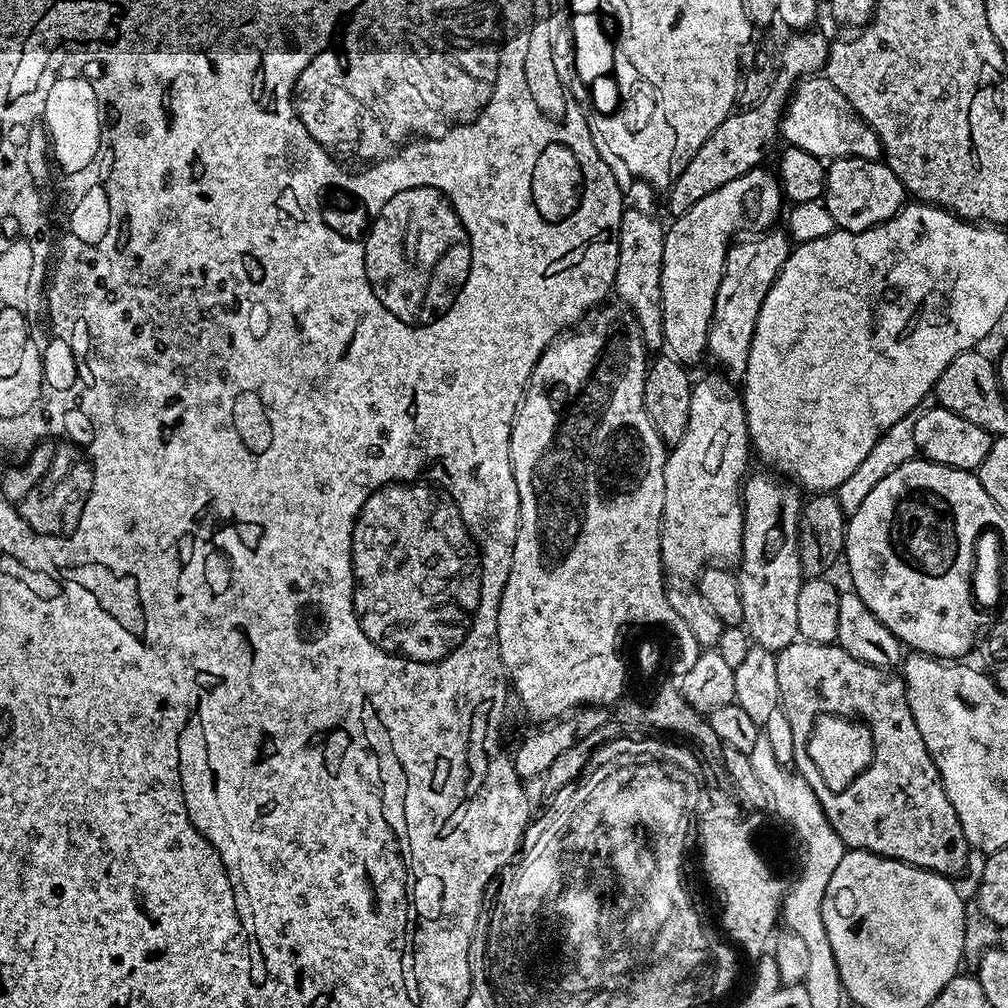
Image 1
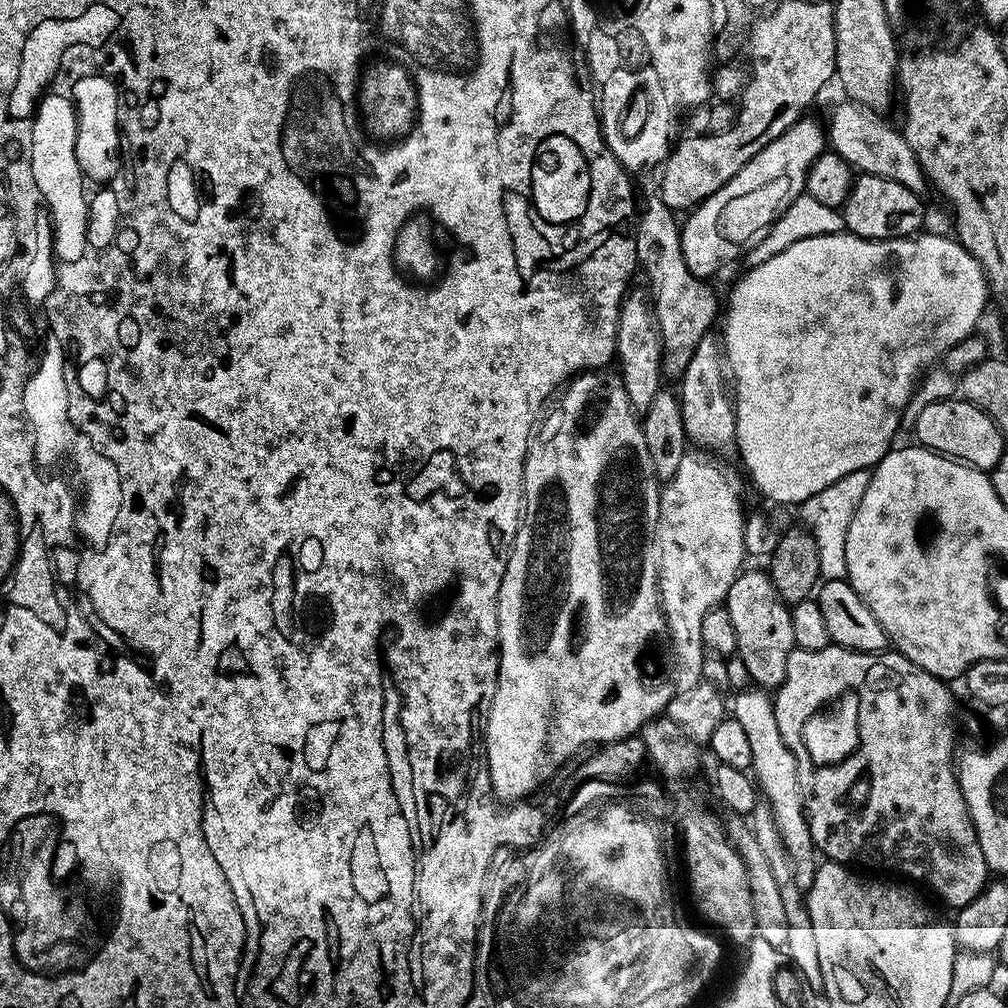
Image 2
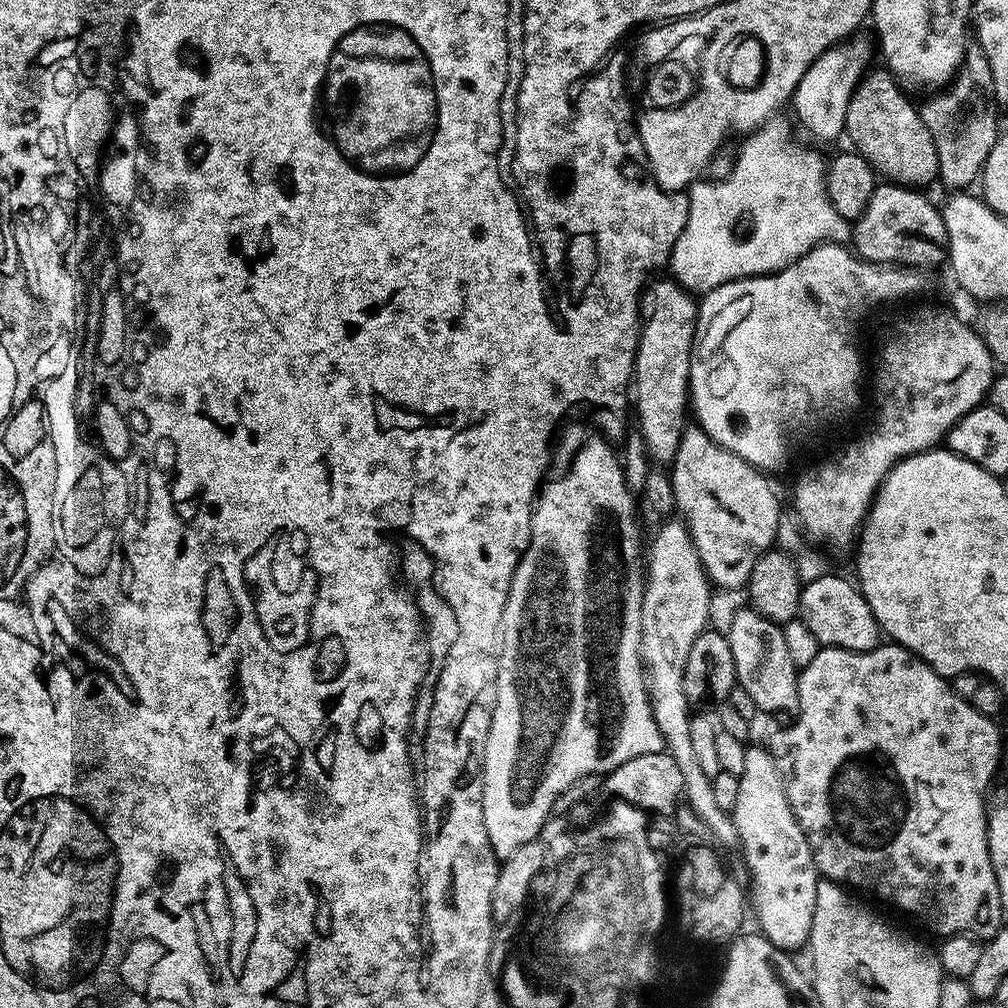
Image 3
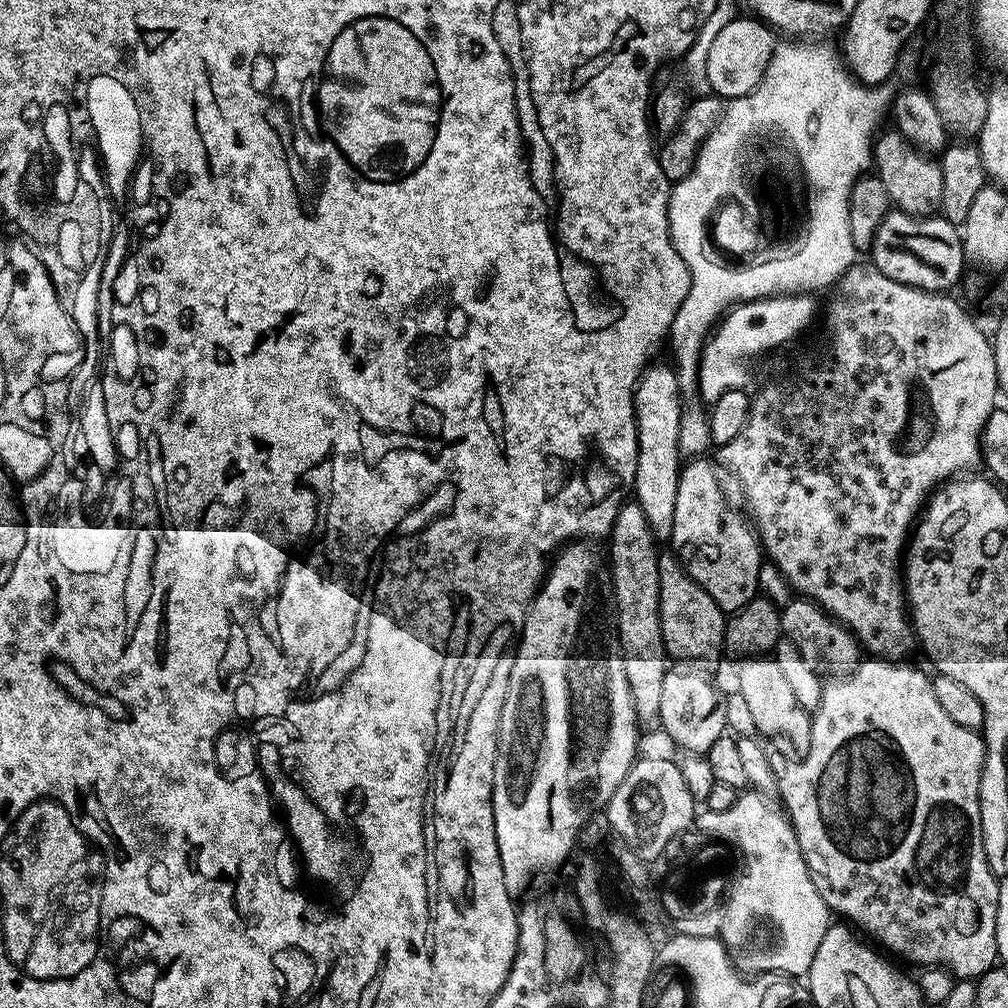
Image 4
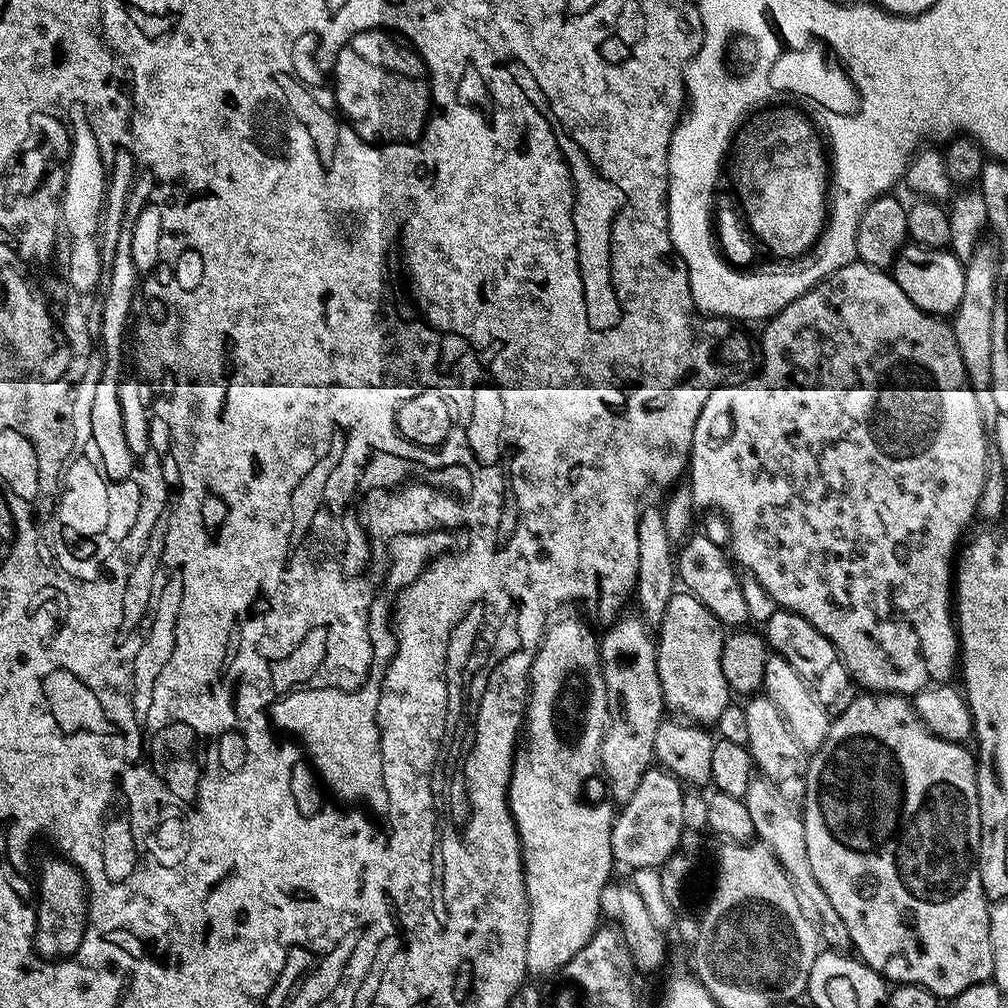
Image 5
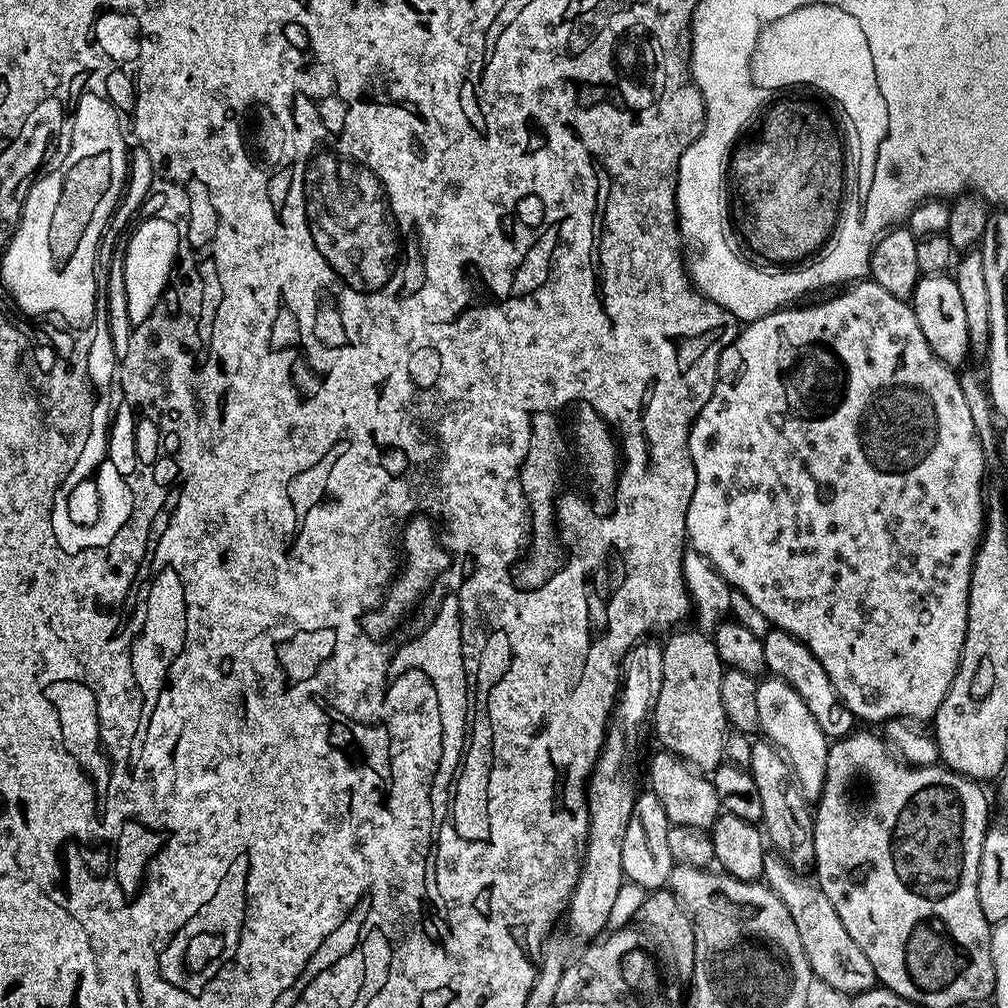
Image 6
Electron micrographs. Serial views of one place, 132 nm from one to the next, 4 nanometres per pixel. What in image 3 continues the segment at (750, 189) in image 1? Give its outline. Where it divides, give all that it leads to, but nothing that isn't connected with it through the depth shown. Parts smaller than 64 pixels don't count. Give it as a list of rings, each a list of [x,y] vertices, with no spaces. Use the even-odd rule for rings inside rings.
[[[861,34],[827,48],[802,74],[802,82],[798,82],[796,92],[790,101],[791,111],[796,111],[796,120],[800,128],[817,145],[824,144],[827,140],[836,140],[845,135],[844,123],[846,122],[846,106],[850,106],[850,98],[869,71],[868,63],[872,60],[874,44]]]

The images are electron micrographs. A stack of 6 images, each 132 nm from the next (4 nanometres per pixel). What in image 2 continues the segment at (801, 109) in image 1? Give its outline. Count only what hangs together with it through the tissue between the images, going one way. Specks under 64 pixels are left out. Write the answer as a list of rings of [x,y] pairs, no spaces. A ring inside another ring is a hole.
[[[843,102],[832,112],[832,117],[826,120],[826,140],[831,151],[838,153],[857,173],[878,178],[890,178],[911,192],[923,193],[926,188],[926,177],[914,150],[910,150],[910,142],[906,142],[903,131],[899,127],[891,128],[884,121],[883,115],[877,114],[871,108]]]

